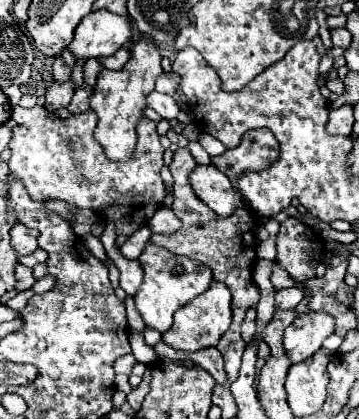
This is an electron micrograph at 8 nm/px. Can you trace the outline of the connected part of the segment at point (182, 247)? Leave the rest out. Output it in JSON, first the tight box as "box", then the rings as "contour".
{"box":[150,153,259,385],"contour":[[[177,153],[173,157],[173,163],[169,165],[171,173],[173,173],[173,213],[183,221],[183,227],[175,233],[175,235],[164,236],[152,234],[150,241],[160,247],[165,247],[167,251],[175,253],[175,255],[185,255],[189,259],[201,261],[203,265],[207,265],[213,271],[213,279],[223,281],[231,295],[231,309],[233,309],[233,323],[229,327],[229,331],[221,337],[217,349],[223,355],[225,361],[225,373],[227,373],[227,385],[231,385],[237,377],[239,377],[239,365],[241,365],[241,355],[245,351],[245,343],[241,339],[241,323],[245,319],[247,309],[255,307],[259,301],[259,289],[253,283],[253,265],[255,265],[255,253],[257,253],[257,243],[255,243],[255,229],[257,229],[257,217],[253,219],[251,209],[247,211],[245,207],[237,209],[231,217],[217,217],[203,201],[199,201],[199,197],[195,195],[195,191],[191,189],[189,183],[189,171],[177,171]]]}

